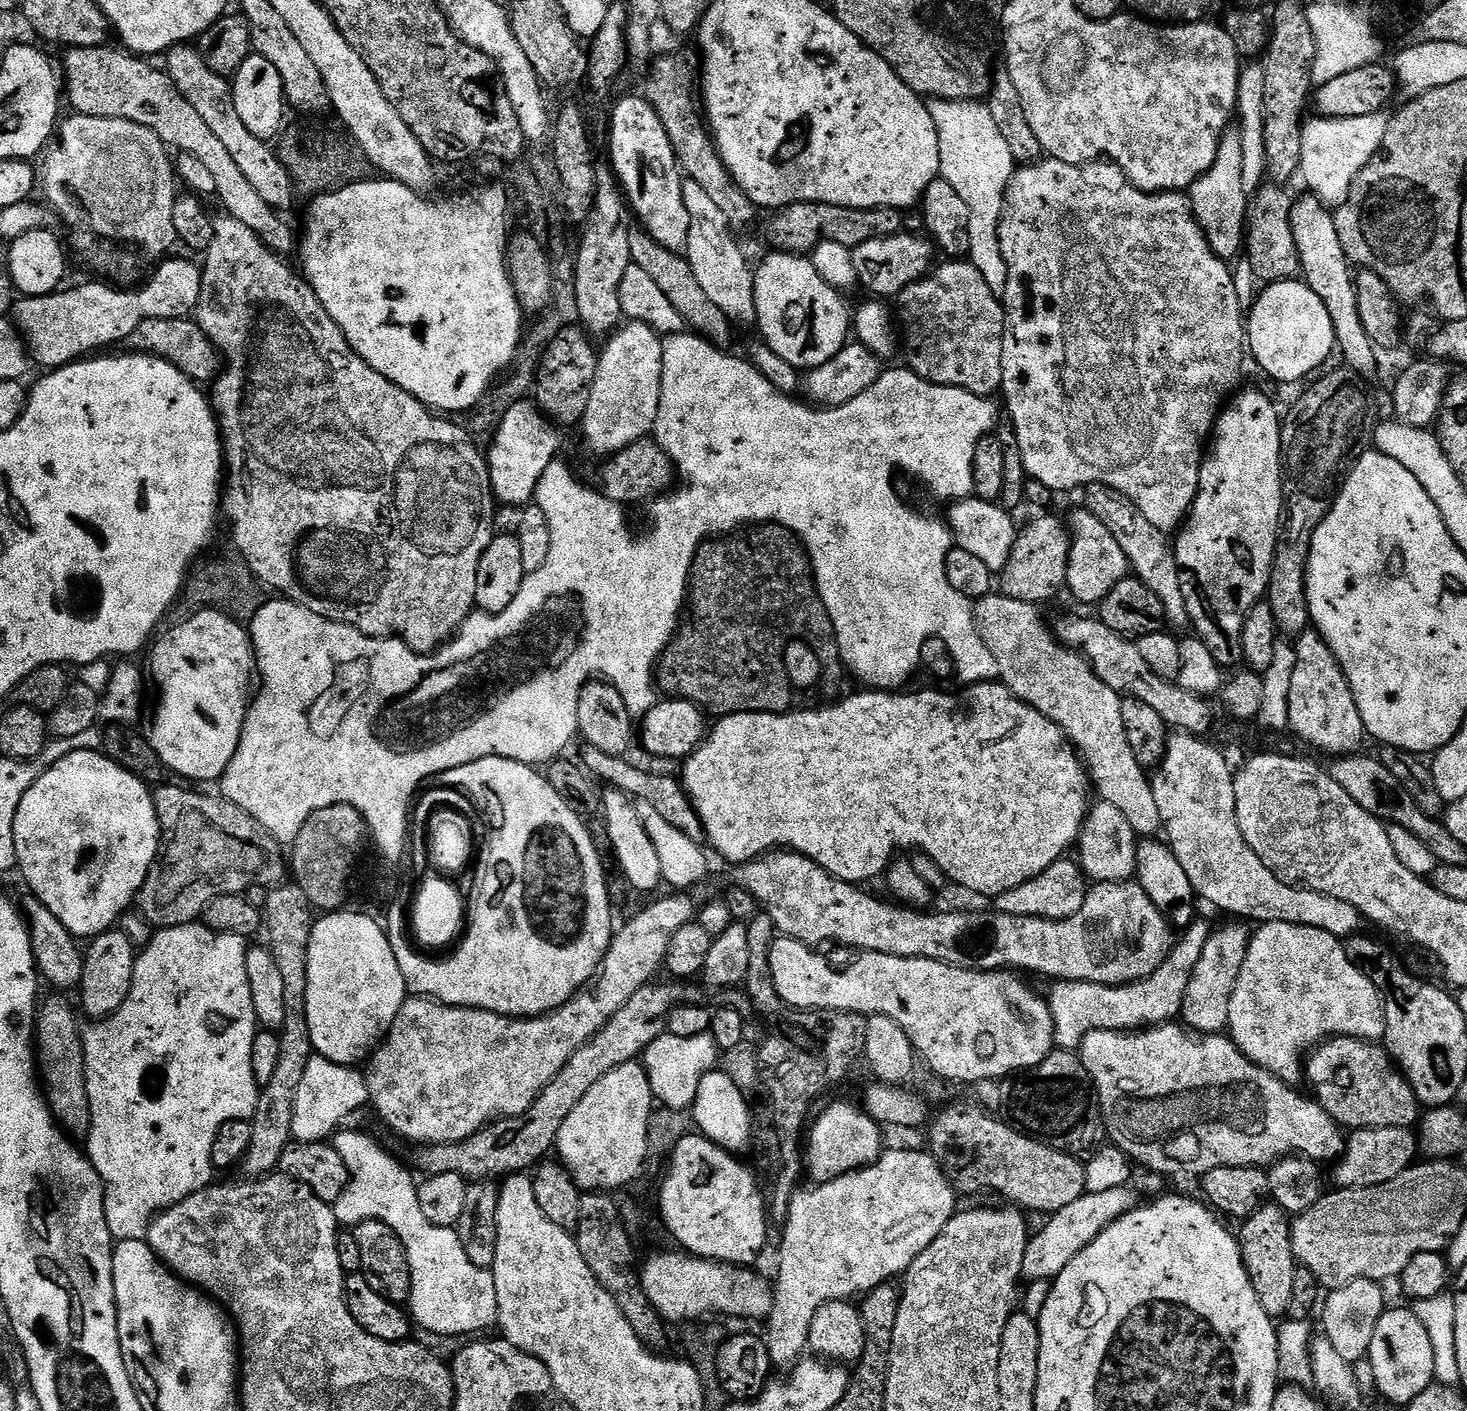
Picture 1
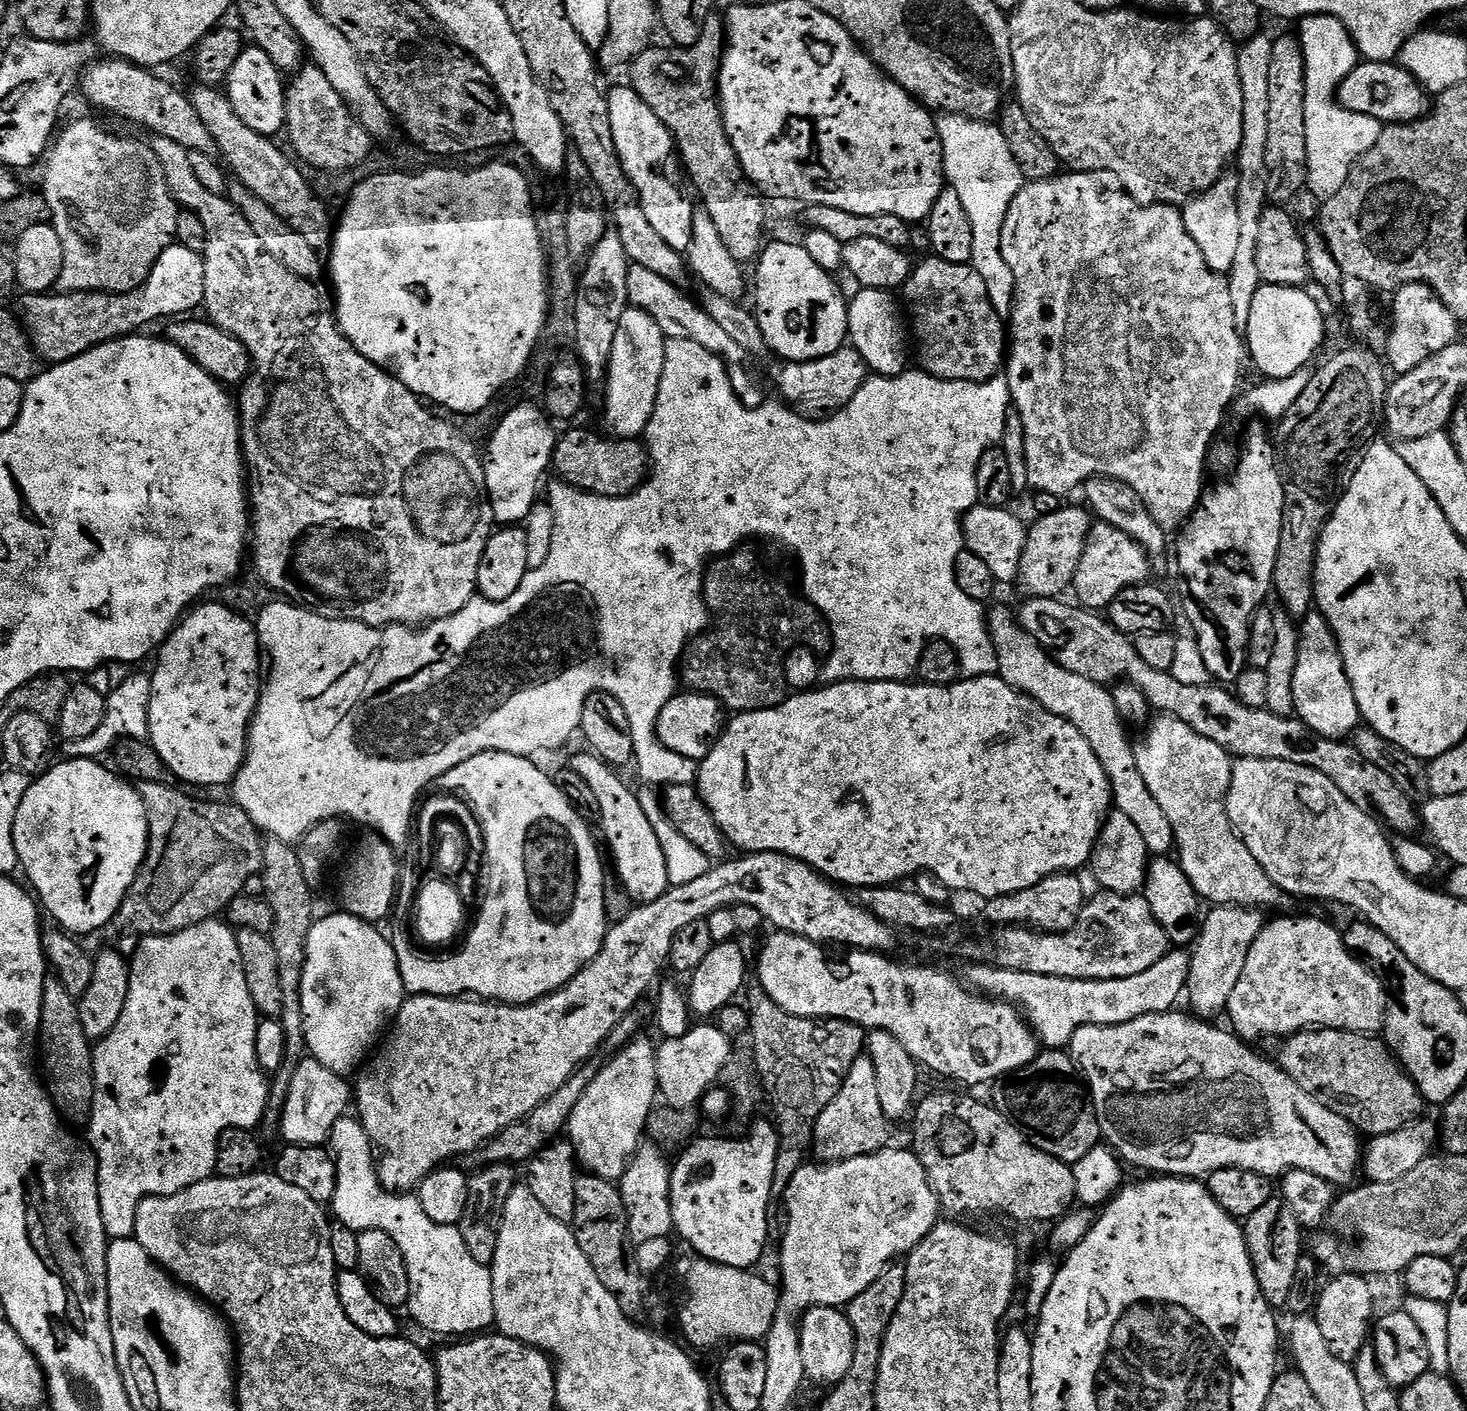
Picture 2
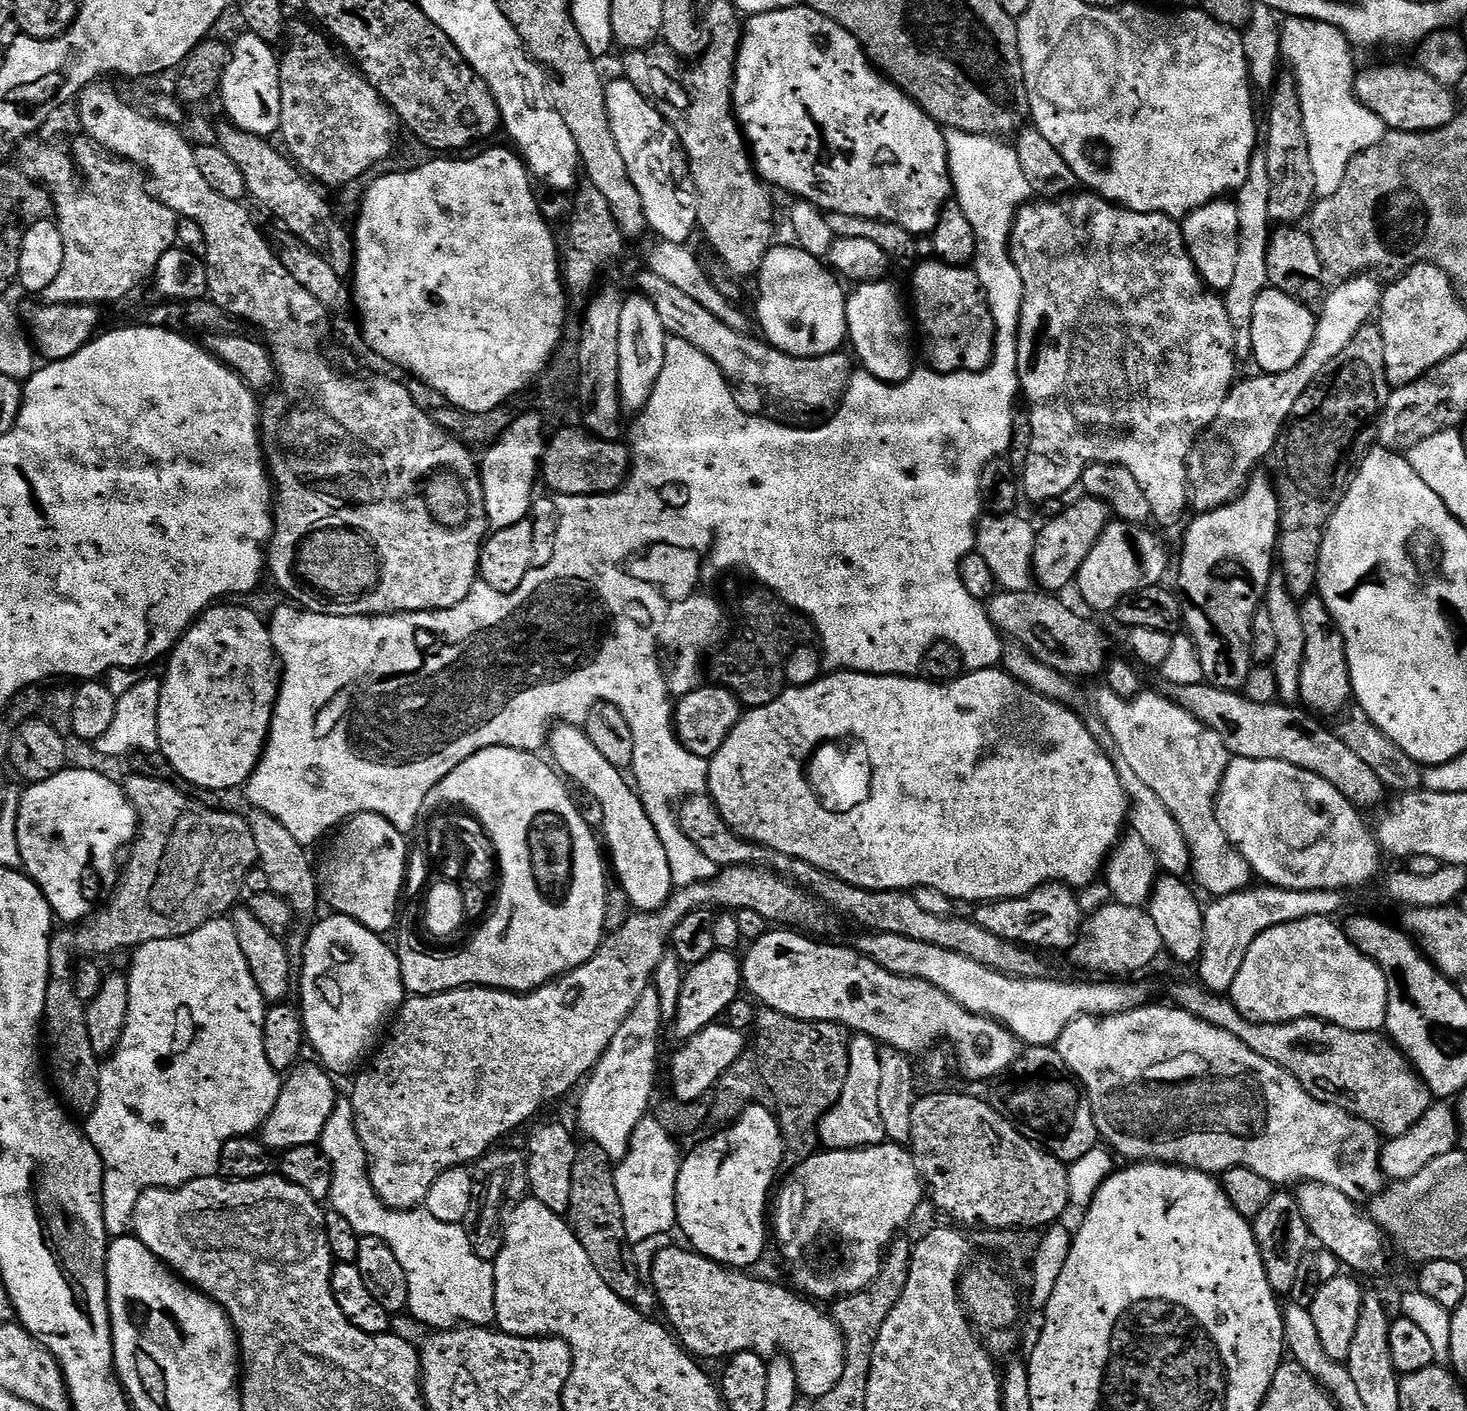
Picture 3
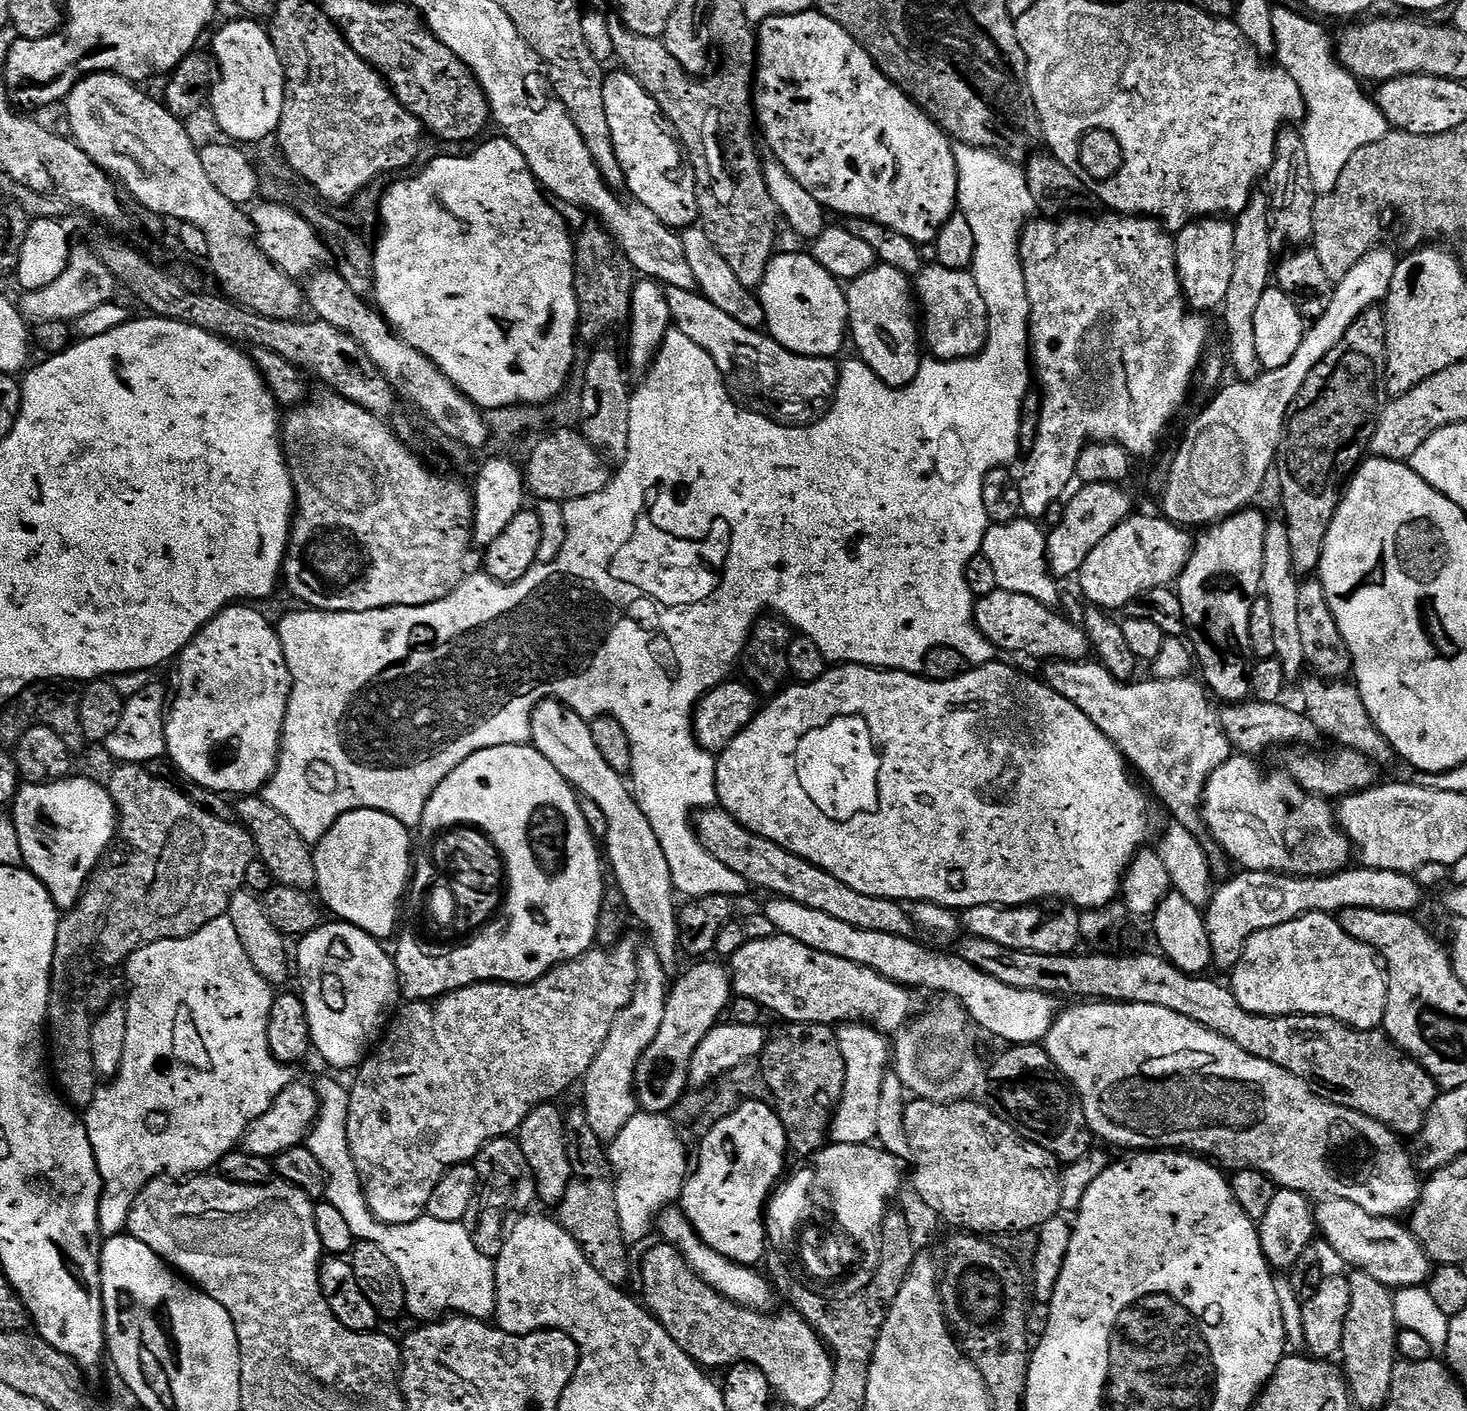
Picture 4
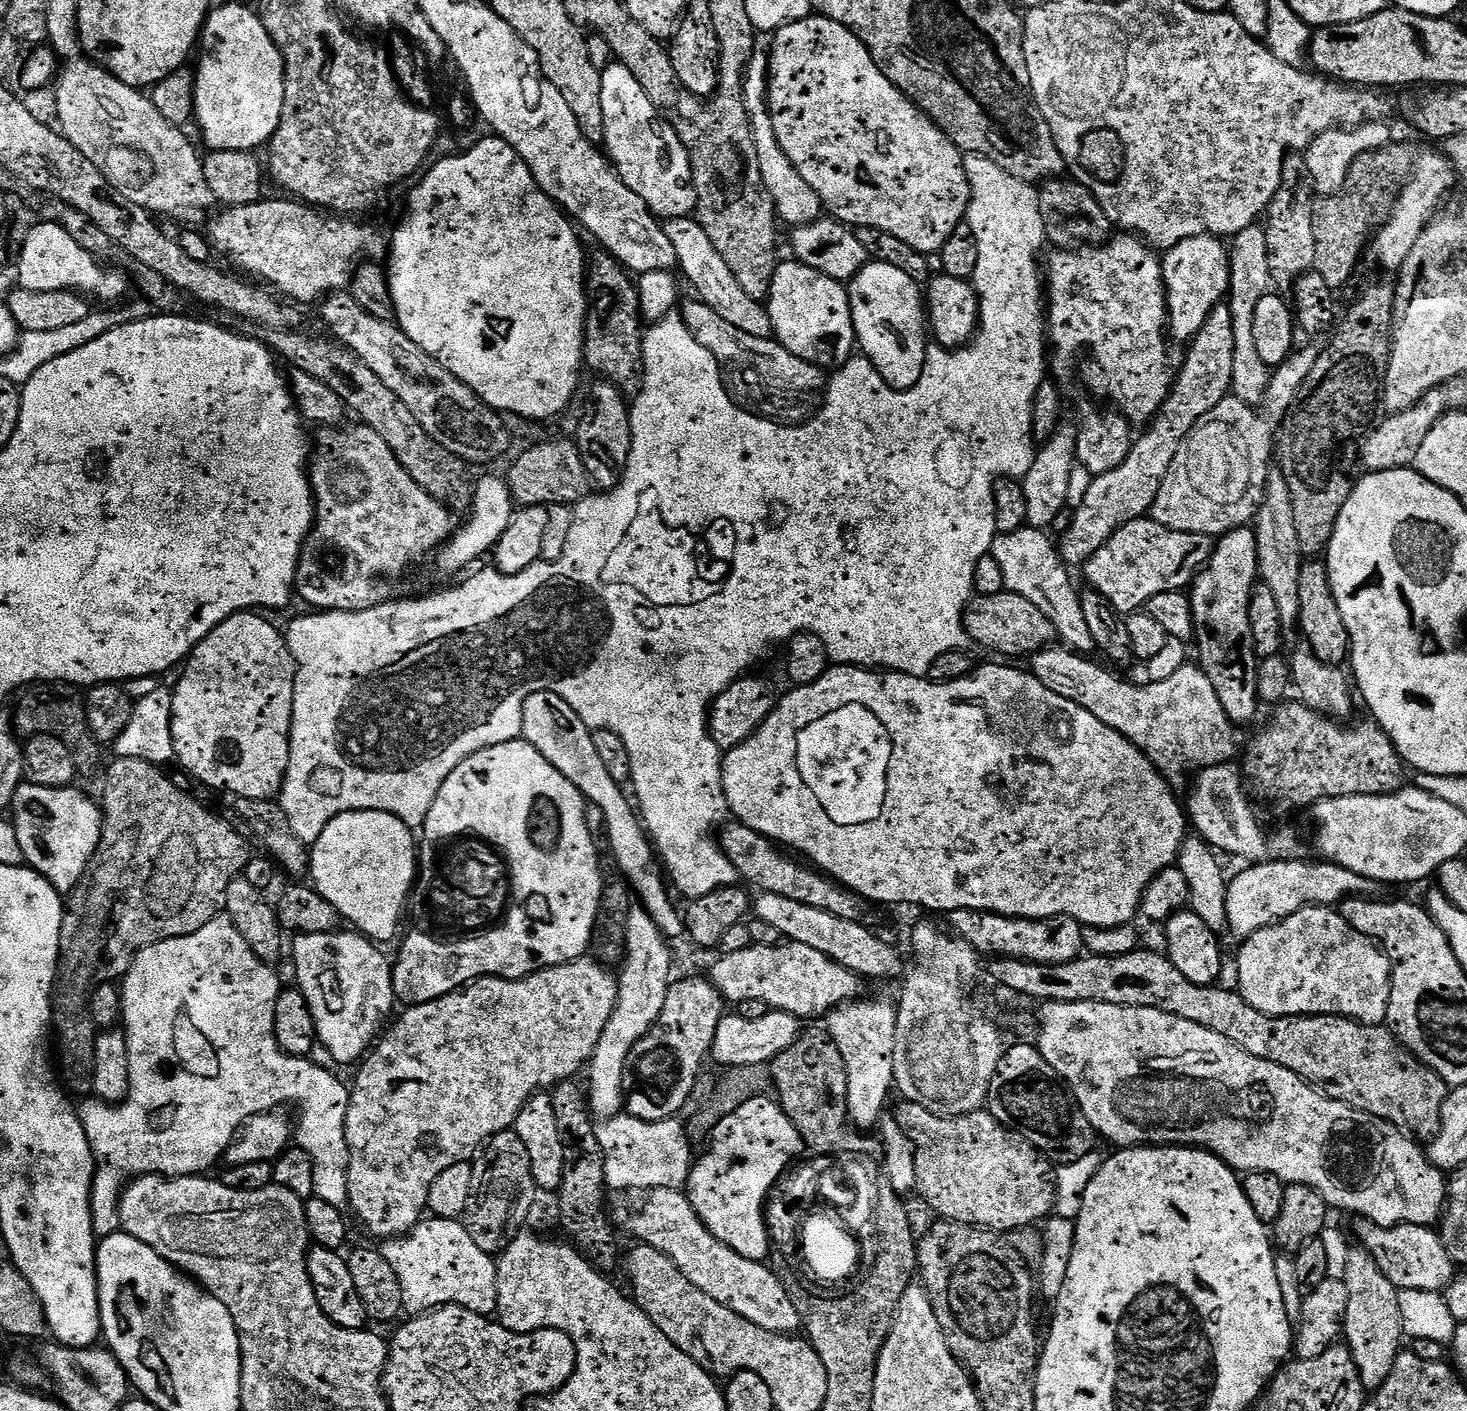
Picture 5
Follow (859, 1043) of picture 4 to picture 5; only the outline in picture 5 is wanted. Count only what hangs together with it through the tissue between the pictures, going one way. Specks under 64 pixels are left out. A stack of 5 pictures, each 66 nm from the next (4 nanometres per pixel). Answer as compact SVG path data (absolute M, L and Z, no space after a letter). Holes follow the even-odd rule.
M856 998L833 1008L826 1017L826 1031L829 1038L838 1046L842 1062L846 1062L848 1118L857 1129L872 1130L885 1115L884 1107L888 1104L888 1095L893 1095L896 1083L894 1038L897 1005L893 1001L891 1004L888 1000L862 999Z

